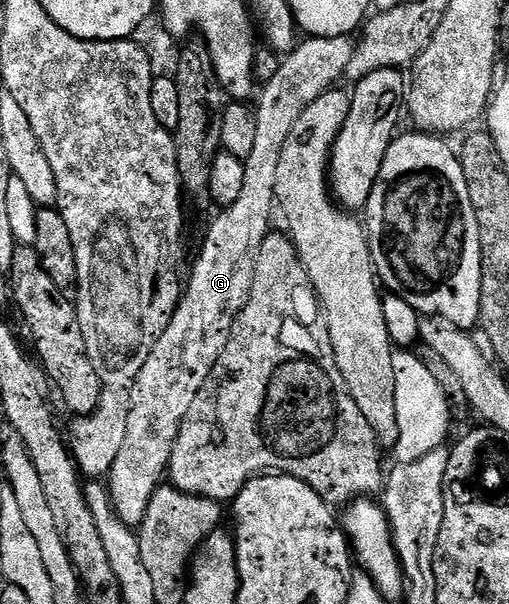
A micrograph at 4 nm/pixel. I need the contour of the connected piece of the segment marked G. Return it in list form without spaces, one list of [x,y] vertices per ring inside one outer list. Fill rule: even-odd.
[[[334,36],[333,38],[313,38],[305,37],[303,41],[292,47],[283,55],[278,73],[269,80],[263,83],[260,94],[260,103],[255,103],[254,109],[257,116],[258,129],[255,135],[255,145],[248,158],[244,159],[244,167],[246,168],[246,176],[244,178],[242,193],[239,194],[238,200],[234,200],[234,204],[223,207],[219,211],[220,215],[212,222],[212,227],[208,230],[208,235],[204,238],[204,243],[200,246],[200,255],[196,258],[196,263],[192,266],[192,275],[187,275],[186,285],[183,287],[180,303],[176,306],[174,316],[170,320],[170,324],[166,328],[166,332],[162,332],[162,336],[158,336],[158,344],[154,344],[154,352],[150,352],[150,360],[146,360],[146,364],[142,364],[142,372],[138,372],[138,376],[134,380],[134,388],[132,389],[132,403],[130,404],[130,420],[126,420],[126,440],[122,440],[122,448],[118,451],[118,456],[114,460],[112,470],[106,476],[106,485],[114,508],[118,512],[120,519],[126,525],[133,528],[139,527],[140,522],[146,516],[146,508],[150,508],[150,500],[154,496],[154,492],[165,481],[168,472],[168,461],[174,452],[174,440],[178,440],[178,432],[182,428],[182,420],[186,416],[186,412],[190,412],[190,404],[194,404],[194,396],[198,396],[198,392],[202,388],[202,384],[206,384],[206,380],[210,376],[210,372],[214,368],[214,364],[222,356],[222,352],[226,348],[226,344],[230,340],[230,332],[232,325],[236,323],[236,318],[240,314],[240,310],[250,296],[250,288],[254,284],[254,268],[258,264],[258,252],[262,248],[262,240],[266,240],[266,236],[273,229],[272,226],[272,210],[274,214],[274,203],[276,202],[276,185],[278,184],[278,160],[282,160],[282,148],[286,148],[286,140],[290,140],[290,132],[294,132],[294,124],[298,124],[298,120],[302,120],[302,112],[306,112],[306,108],[310,104],[314,104],[314,100],[318,100],[318,96],[322,96],[327,90],[333,89],[337,85],[339,78],[343,79],[348,73],[348,65],[356,51],[356,42],[349,36]]]

